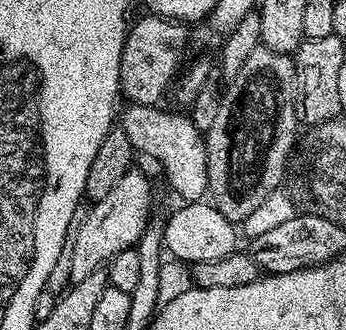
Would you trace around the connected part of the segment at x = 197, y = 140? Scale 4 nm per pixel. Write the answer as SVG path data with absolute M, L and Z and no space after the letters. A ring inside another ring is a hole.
M132 105L124 115L122 128L130 140L133 150L141 149L150 157L160 161L166 179L183 202L199 202L209 192L207 177L207 149L205 136L187 114L162 111L160 107Z

